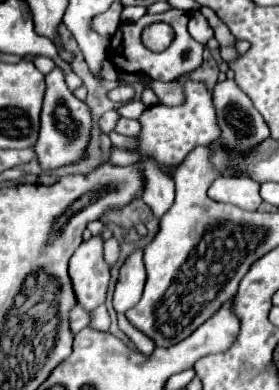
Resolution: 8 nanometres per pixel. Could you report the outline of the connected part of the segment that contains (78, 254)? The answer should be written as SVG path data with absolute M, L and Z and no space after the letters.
M102 232L84 240L70 258L70 278L78 304L86 310L98 308L106 300L110 282L110 264L104 260Z

